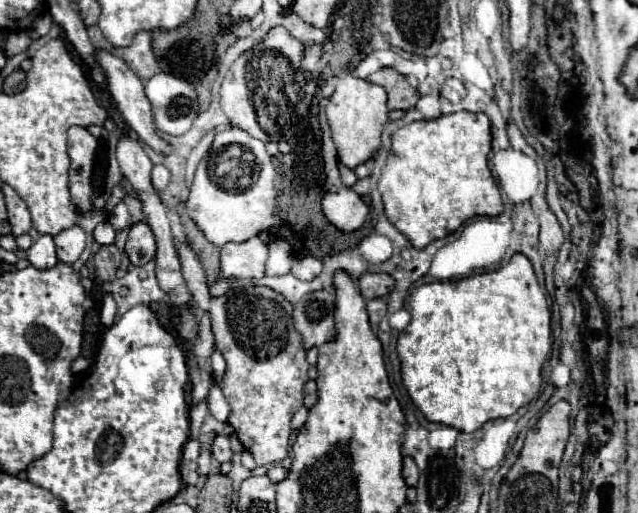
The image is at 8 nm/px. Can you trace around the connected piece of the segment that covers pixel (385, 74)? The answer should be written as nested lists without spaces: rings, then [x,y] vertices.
[[[381,69],[375,75],[369,75],[367,81],[377,83],[381,87],[385,87],[387,95],[389,95],[389,109],[413,109],[415,103],[419,101],[419,91],[403,77],[399,75],[395,69]]]

